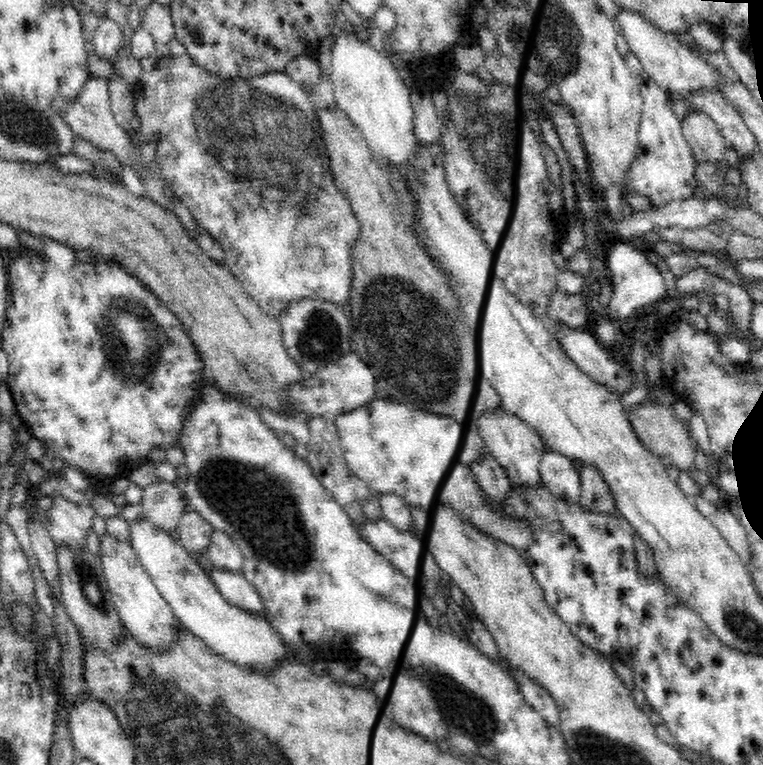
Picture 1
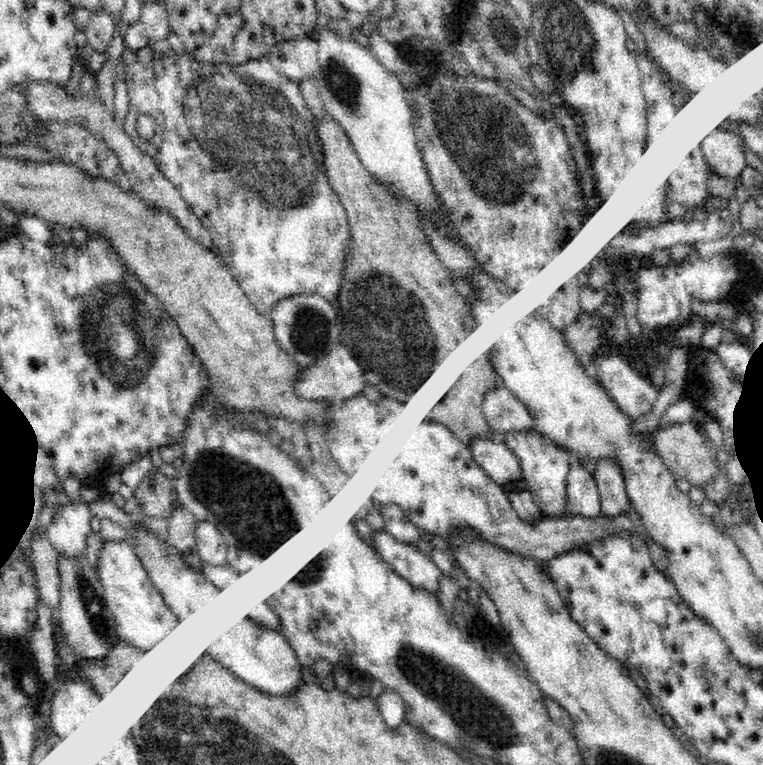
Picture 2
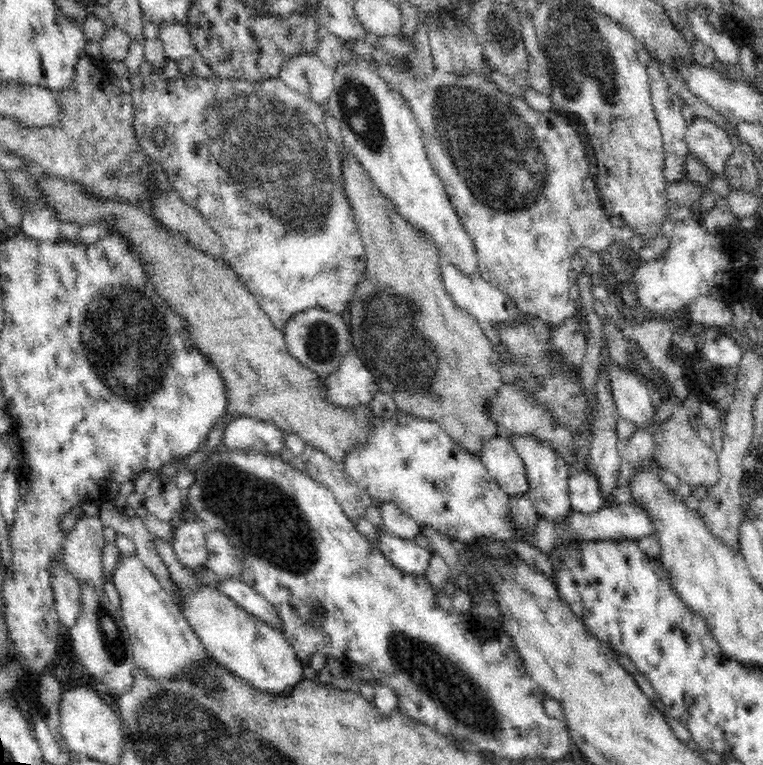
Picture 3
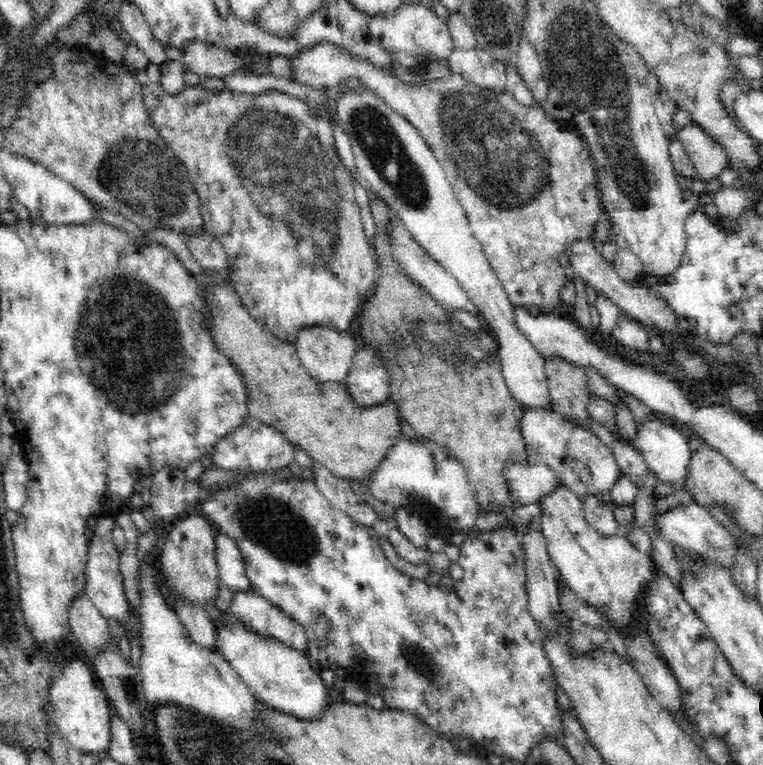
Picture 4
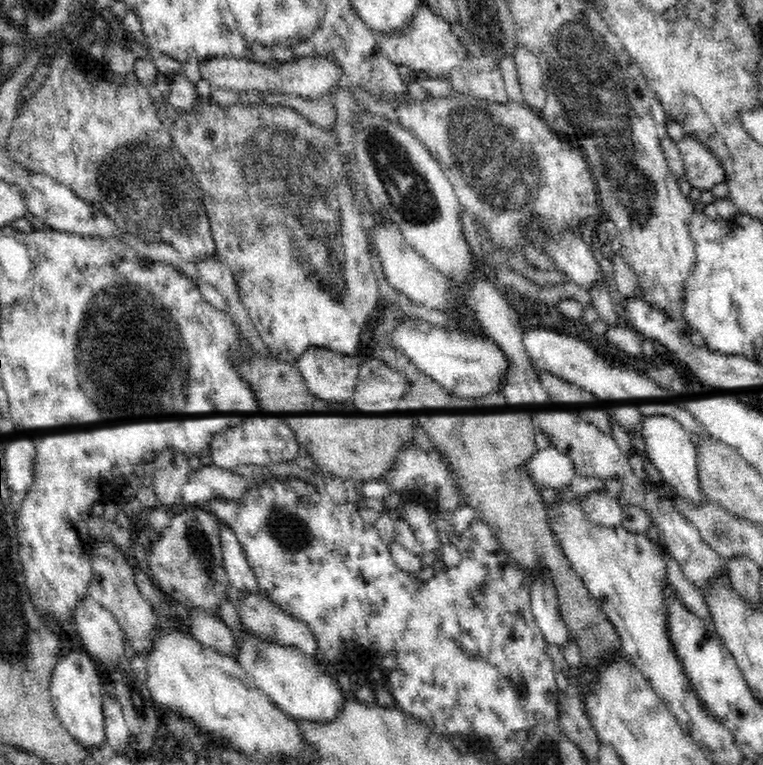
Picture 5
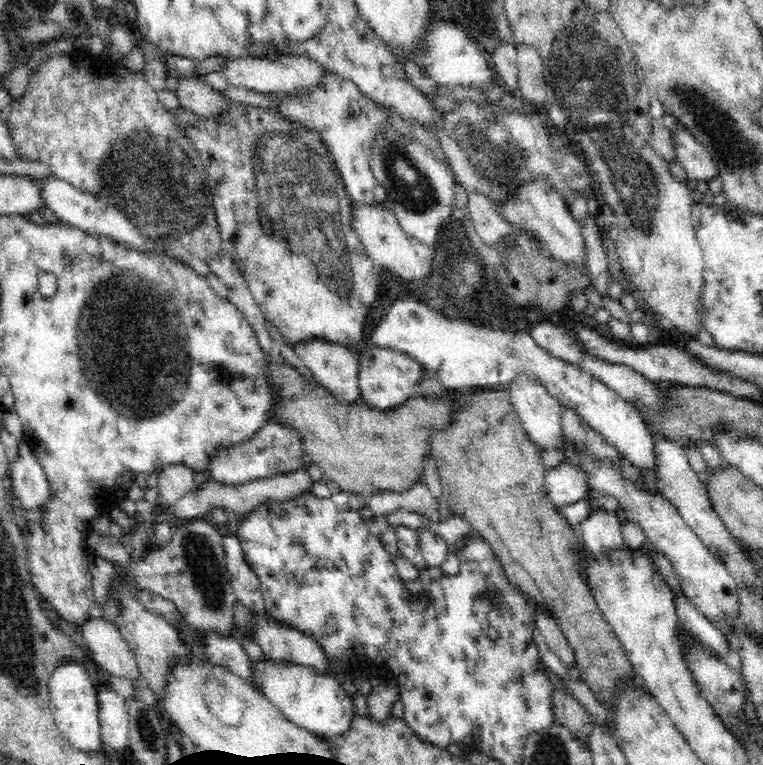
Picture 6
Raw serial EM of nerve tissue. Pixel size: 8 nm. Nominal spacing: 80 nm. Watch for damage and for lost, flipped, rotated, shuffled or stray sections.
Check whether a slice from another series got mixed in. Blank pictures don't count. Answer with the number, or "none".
none

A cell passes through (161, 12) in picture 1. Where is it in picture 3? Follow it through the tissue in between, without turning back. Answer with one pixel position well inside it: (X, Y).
(179, 44)

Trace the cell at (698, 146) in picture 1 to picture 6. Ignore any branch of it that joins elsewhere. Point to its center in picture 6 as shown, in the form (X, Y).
(688, 152)

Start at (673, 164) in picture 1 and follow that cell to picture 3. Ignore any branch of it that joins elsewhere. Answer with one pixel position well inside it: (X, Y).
(668, 104)

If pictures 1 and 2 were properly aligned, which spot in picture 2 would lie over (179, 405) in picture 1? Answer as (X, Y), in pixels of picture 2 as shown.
(167, 397)

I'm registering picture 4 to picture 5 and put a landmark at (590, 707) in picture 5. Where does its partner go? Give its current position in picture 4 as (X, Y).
(590, 714)

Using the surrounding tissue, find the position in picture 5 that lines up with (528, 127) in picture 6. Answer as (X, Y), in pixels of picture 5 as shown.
(528, 134)

